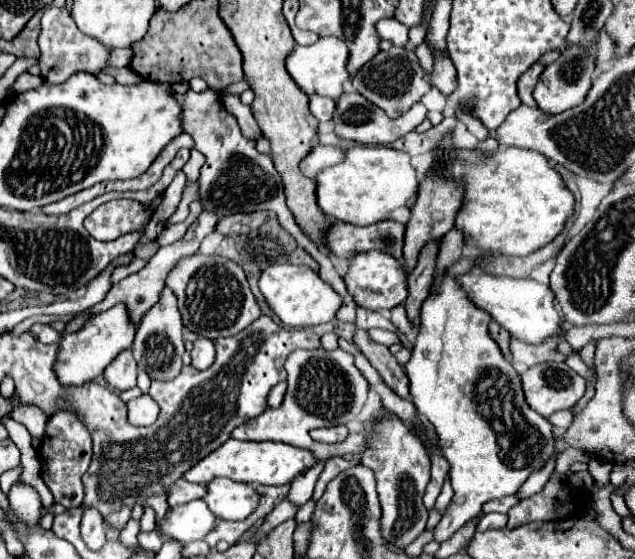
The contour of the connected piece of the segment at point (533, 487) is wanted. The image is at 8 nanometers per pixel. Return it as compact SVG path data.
M556 457L544 465L544 467L546 467L544 471L538 471L536 475L532 475L532 477L530 477L530 479L528 479L520 489L518 489L518 493L516 493L516 495L518 495L518 499L526 499L528 495L532 495L532 493L536 495L538 491L542 491L544 483L548 481L550 473L554 471L554 463L556 463Z

